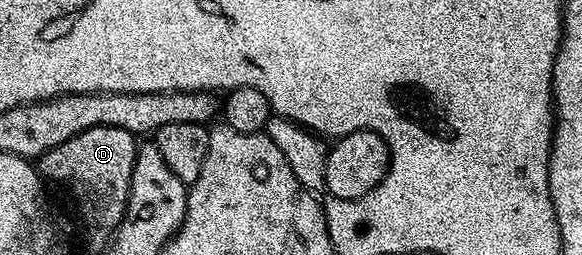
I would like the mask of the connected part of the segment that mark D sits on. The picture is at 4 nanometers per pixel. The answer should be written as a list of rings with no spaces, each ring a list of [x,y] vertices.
[[[92,127],[67,141],[63,141],[55,149],[51,149],[46,155],[40,156],[39,170],[50,184],[62,183],[73,194],[77,202],[77,211],[89,230],[89,235],[97,239],[100,235],[112,236],[125,215],[129,190],[131,189],[131,173],[137,156],[138,140],[127,129],[118,127]]]

